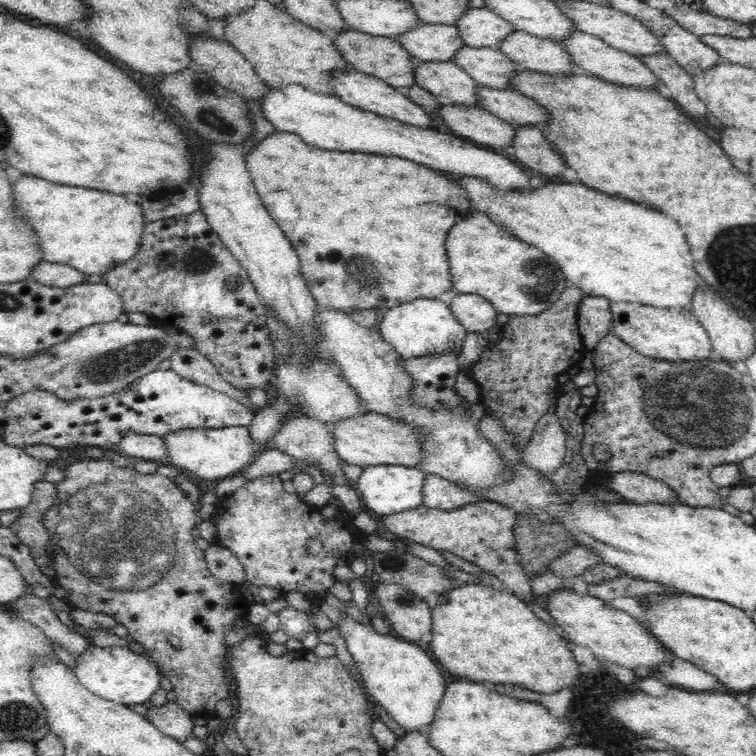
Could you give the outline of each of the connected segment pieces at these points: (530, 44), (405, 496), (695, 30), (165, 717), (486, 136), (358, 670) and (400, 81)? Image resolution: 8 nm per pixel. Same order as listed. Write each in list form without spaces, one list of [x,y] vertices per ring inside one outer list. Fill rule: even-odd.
[[[514,31],[499,42],[498,48],[506,58],[522,65],[524,70],[564,75],[574,72],[571,54],[568,54],[557,41]]]
[[[392,464],[366,466],[363,468],[362,474],[358,476],[353,489],[356,490],[358,497],[360,497],[364,511],[386,516],[422,507],[425,478],[426,474],[416,467],[393,466]]]
[[[684,3],[676,6],[676,8],[670,8],[669,18],[699,37],[707,34],[738,38],[753,37],[752,29],[746,24],[719,18],[704,11],[694,12]]]
[[[168,701],[167,704],[158,706],[158,708],[148,706],[145,719],[149,720],[162,734],[170,736],[178,742],[184,742],[193,736],[193,714],[184,711],[178,703]]]
[[[442,105],[436,114],[452,134],[482,147],[504,148],[515,135],[512,124],[478,106]]]
[[[324,596],[319,608],[338,627],[346,648],[352,655],[355,674],[374,704],[379,704],[406,731],[426,731],[444,694],[446,678],[418,644],[396,636],[378,634],[370,625],[358,623],[343,612],[343,602],[334,596]]]
[[[346,29],[332,39],[334,46],[340,51],[350,68],[364,74],[372,74],[396,90],[416,85],[414,67],[417,60],[399,45],[397,37],[375,37],[359,30]]]

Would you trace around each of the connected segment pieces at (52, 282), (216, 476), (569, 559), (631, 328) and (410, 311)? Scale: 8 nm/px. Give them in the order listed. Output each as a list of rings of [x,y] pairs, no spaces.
[[[42,261],[32,269],[28,279],[54,288],[66,288],[85,283],[85,275],[67,264],[58,264],[57,262],[50,264],[50,262]]]
[[[230,426],[227,428],[178,430],[176,434],[160,436],[166,447],[170,467],[175,467],[190,478],[202,480],[219,480],[244,470],[251,462],[272,448],[272,442],[267,441],[256,445],[250,441],[250,431],[244,426]]]
[[[574,545],[557,557],[546,566],[547,572],[565,579],[578,577],[584,570],[602,564],[595,550],[580,545]]]
[[[611,302],[612,333],[644,356],[670,362],[704,360],[715,356],[710,337],[691,309],[666,309],[631,302]]]
[[[415,298],[413,301],[393,306],[378,324],[382,340],[392,345],[400,358],[439,355],[447,352],[459,354],[467,330],[454,318],[446,299]]]

